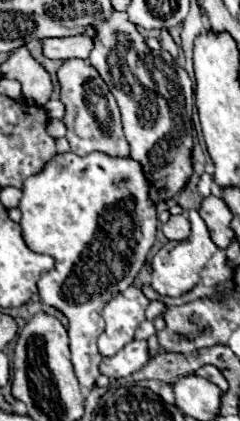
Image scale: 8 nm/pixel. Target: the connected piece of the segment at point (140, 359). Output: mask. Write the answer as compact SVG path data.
M130 341L122 347L122 351L118 351L114 357L106 357L104 359L104 375L108 375L110 379L120 379L120 377L128 377L136 371L140 371L148 361L148 345L146 341Z

